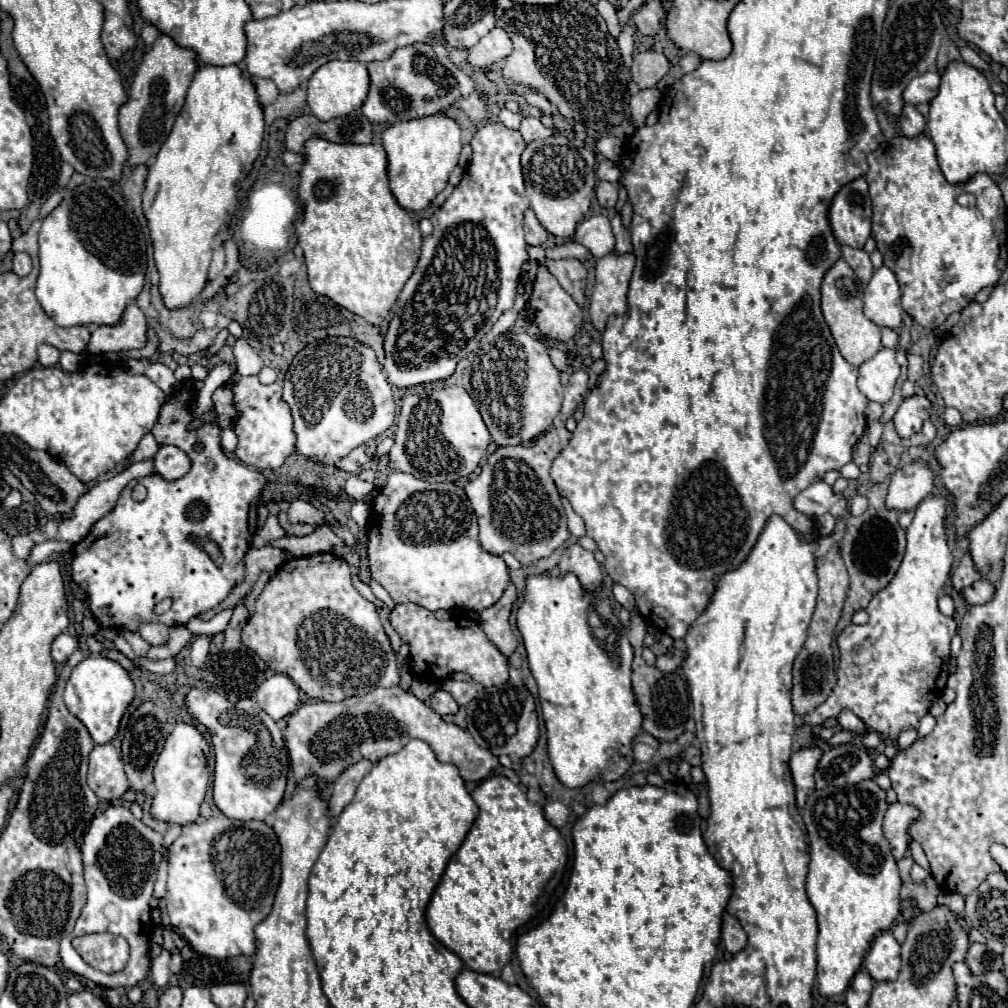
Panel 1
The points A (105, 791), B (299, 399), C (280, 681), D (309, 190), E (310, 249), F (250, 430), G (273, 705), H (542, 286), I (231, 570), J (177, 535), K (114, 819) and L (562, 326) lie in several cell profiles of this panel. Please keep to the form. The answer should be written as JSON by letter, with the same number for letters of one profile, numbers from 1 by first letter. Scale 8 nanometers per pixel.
{"A":1,"B":2,"C":3,"D":4,"E":4,"F":5,"G":3,"H":6,"I":7,"J":7,"K":8,"L":6}

